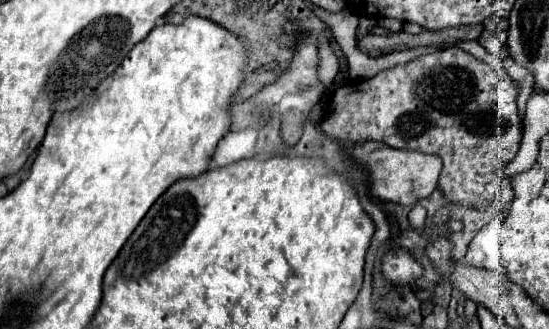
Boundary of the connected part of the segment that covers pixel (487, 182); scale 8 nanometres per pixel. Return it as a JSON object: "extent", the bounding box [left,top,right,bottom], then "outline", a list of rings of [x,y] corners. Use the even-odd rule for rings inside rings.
{"extent":[321,47,523,211],"outline":[[[457,47],[421,55],[409,63],[385,69],[371,79],[351,79],[339,85],[331,95],[321,129],[327,137],[339,143],[381,141],[395,149],[437,155],[443,159],[443,171],[439,177],[443,197],[453,205],[485,211],[497,201],[499,195],[499,185],[495,181],[497,171],[501,171],[515,157],[523,137],[517,109],[517,83],[511,81],[511,87],[501,83],[493,85],[489,73],[491,67],[485,61],[479,61],[471,53]]]}

